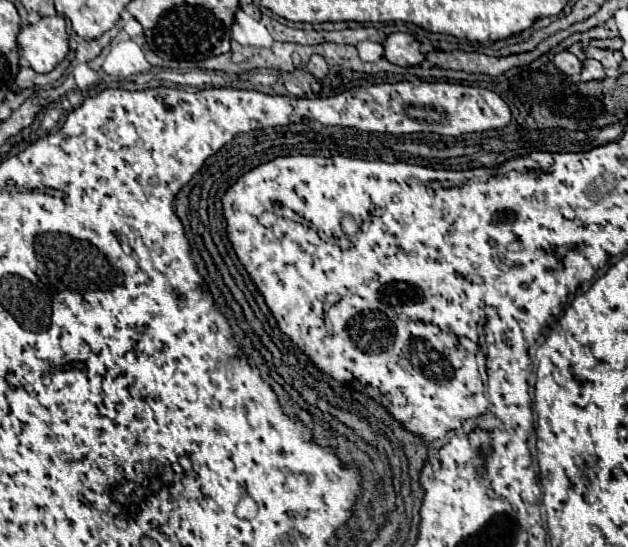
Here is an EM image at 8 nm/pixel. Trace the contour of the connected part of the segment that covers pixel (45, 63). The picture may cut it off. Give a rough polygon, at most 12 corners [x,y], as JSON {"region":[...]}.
{"region":[[63,16],[23,26],[19,54],[51,72],[69,52]]}

